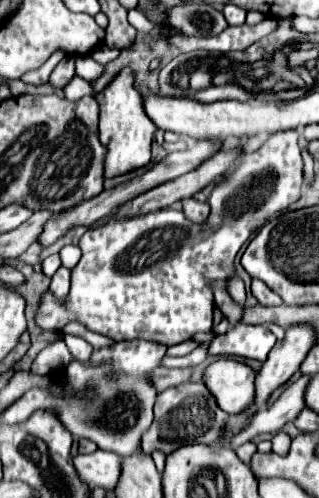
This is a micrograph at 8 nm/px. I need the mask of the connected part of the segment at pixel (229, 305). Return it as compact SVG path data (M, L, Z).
M217 280L211 284L216 306L226 316L232 326L235 326L241 319L243 308L239 306L226 290L226 280Z

